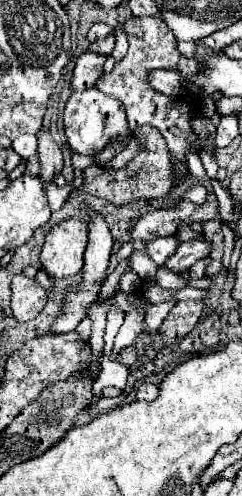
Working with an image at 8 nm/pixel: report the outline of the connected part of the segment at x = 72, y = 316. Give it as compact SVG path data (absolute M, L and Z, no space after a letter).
M92 214L92 220L88 222L88 228L90 228L90 238L88 238L88 246L86 246L86 252L84 252L84 268L82 268L82 280L78 284L72 284L66 288L64 292L64 298L62 298L62 304L60 304L60 310L62 314L52 322L50 326L50 334L66 334L66 332L72 332L76 330L76 326L88 316L88 306L92 302L96 302L98 298L98 292L102 290L104 286L104 280L106 280L106 270L110 266L110 250L112 250L112 234L106 226L106 222L98 216L98 214Z

